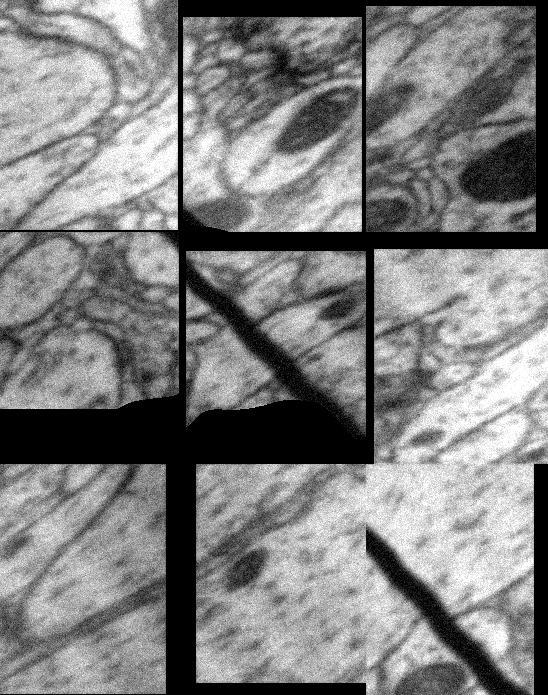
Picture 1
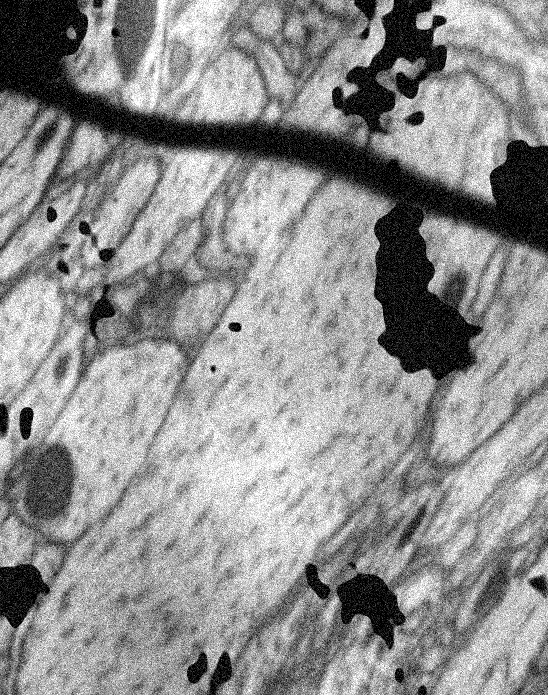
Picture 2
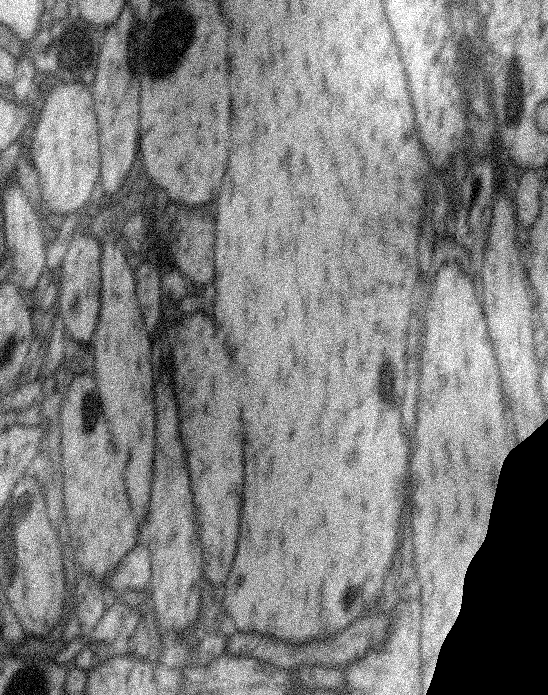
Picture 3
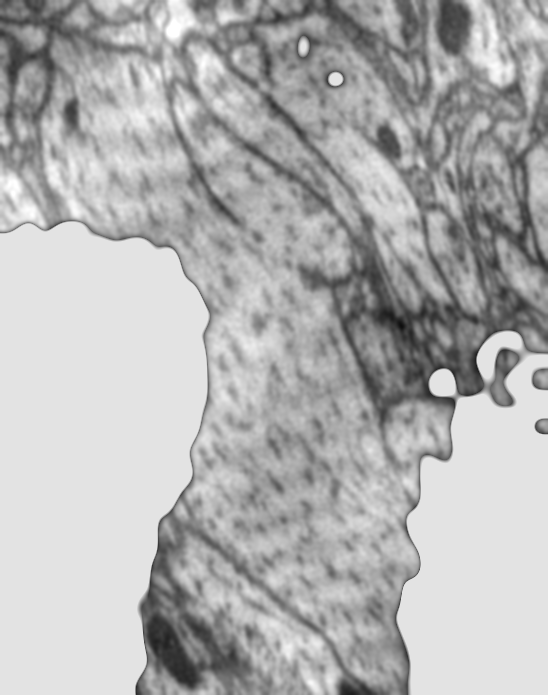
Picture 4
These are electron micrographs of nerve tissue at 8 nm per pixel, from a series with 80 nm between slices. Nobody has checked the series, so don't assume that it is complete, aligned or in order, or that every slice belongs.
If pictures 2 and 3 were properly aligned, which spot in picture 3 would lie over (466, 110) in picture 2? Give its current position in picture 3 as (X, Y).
(304, 619)

